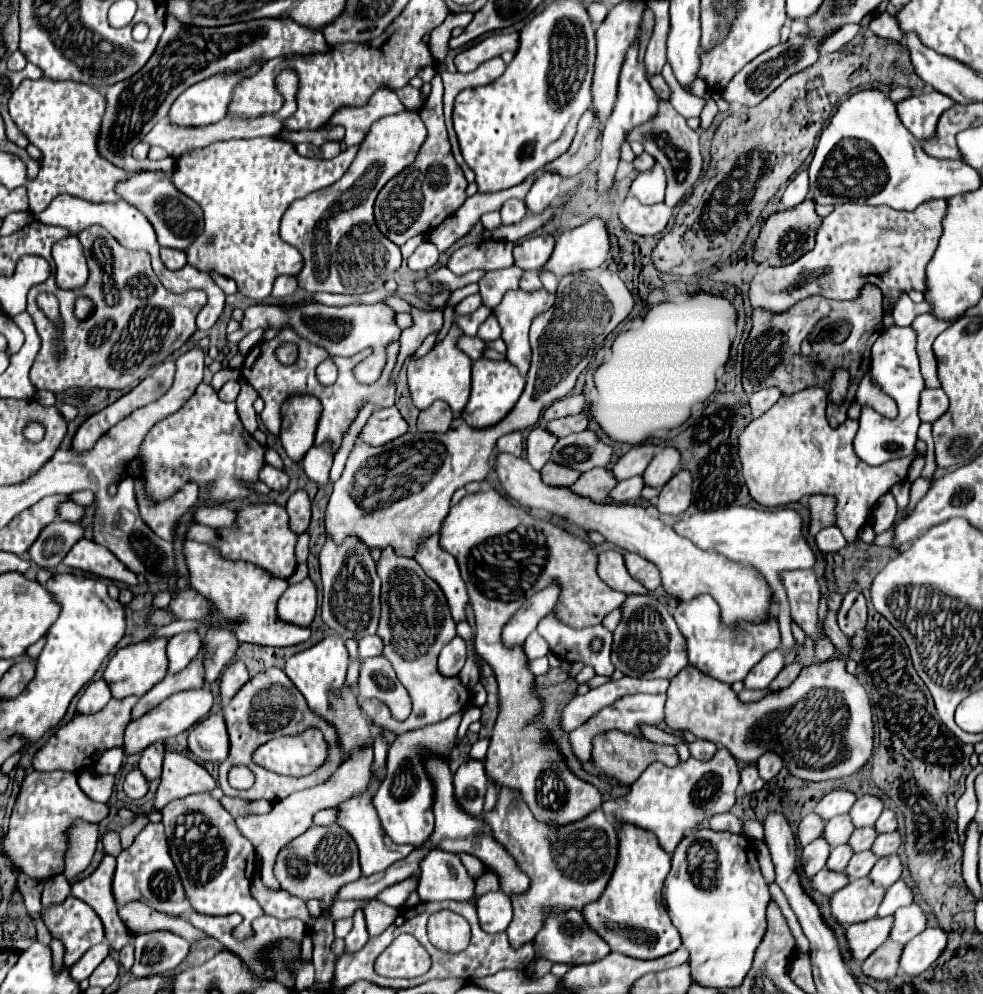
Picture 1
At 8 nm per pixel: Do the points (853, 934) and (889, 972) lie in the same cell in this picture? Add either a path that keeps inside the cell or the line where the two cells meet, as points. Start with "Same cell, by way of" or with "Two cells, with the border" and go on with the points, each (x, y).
Two cells, with the border (859, 964), (863, 963), (866, 960), (866, 957), (869, 957), (871, 954), (873, 954), (873, 952), (875, 952), (877, 948), (880, 948), (889, 939)

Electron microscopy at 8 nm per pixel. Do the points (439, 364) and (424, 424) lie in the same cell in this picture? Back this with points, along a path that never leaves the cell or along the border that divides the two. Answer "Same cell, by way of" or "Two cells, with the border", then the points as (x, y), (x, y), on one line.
Two cells, with the border (421, 411), (429, 408), (433, 402), (442, 400), (451, 407), (456, 417)

